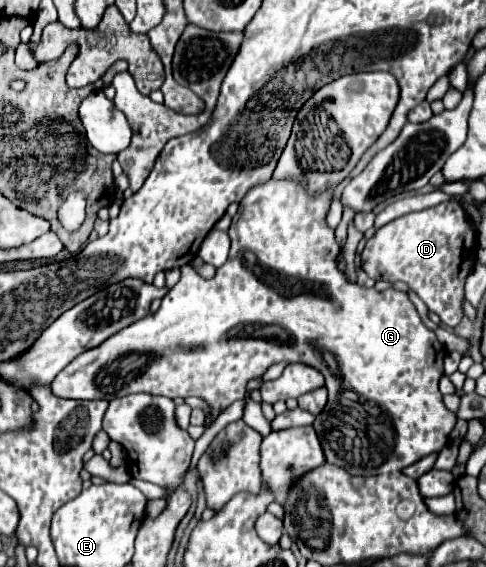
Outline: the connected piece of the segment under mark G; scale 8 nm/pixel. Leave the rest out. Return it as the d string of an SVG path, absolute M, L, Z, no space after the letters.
M268 180L264 186L254 186L248 194L246 194L246 198L240 202L240 208L238 208L238 214L236 214L236 218L232 220L232 226L230 226L230 232L228 232L228 236L231 239L231 246L230 246L230 258L228 258L228 262L222 266L222 268L218 268L216 270L216 276L212 278L212 280L204 280L202 276L192 268L190 264L185 265L180 268L181 276L178 281L178 284L162 298L162 306L158 308L158 312L156 314L148 314L146 318L142 318L142 320L138 320L138 322L134 322L134 324L130 324L126 330L120 330L118 334L114 334L114 336L110 336L106 342L102 342L100 346L96 346L94 350L86 350L86 352L82 352L78 358L74 358L56 378L54 378L54 382L50 384L52 386L52 392L56 394L56 396L60 396L60 398L80 398L80 400L96 400L96 398L106 398L106 400L114 400L114 398L122 398L122 396L126 396L126 394L136 394L136 392L148 392L148 394L162 394L162 396L168 396L168 398L186 398L186 396L200 396L200 398L204 398L208 404L210 404L210 408L212 408L212 414L214 414L214 418L226 408L226 406L230 406L234 400L242 400L244 396L246 396L246 384L248 384L248 380L252 380L252 378L260 378L272 364L278 364L278 362L302 362L302 364L308 364L308 366L312 366L312 368L316 368L318 372L322 372L324 374L324 378L326 378L326 388L328 388L328 404L326 404L326 408L316 416L316 420L314 420L314 430L316 430L316 434L318 434L318 438L320 438L320 444L322 444L322 450L324 450L324 454L326 454L326 460L330 462L330 464L334 464L334 466L340 466L340 468L344 468L346 472L350 472L350 474L354 474L354 476L370 476L370 474L384 474L384 472L394 472L394 470L402 470L402 468L406 468L406 466L410 466L410 464L414 464L414 462L418 462L418 460L422 460L424 456L428 456L428 454L436 454L436 452L440 452L448 442L450 442L450 432L454 430L454 426L456 426L456 414L454 412L450 412L446 406L444 406L444 402L442 402L442 394L440 394L440 390L438 390L438 380L440 380L440 376L444 374L444 368L442 368L442 360L444 360L444 346L436 340L436 334L434 332L430 332L424 324L422 324L422 320L420 320L420 316L418 316L418 312L416 312L416 308L414 308L414 304L410 302L410 298L408 298L408 294L404 294L404 292L398 292L398 290L394 290L394 288L388 288L388 290L384 290L384 292L378 292L378 290L374 290L374 288L362 288L362 286L358 286L358 284L350 284L348 280L346 280L346 276L344 276L344 272L342 270L338 270L338 264L336 264L336 256L338 256L338 252L340 252L340 246L336 244L336 240L334 240L334 230L330 230L328 226L326 226L326 212L328 212L328 206L330 206L330 196L332 196L332 190L334 190L334 186L330 186L326 192L322 192L322 194L318 194L318 196L308 196L306 194L306 190L304 190L304 184L302 182L298 182L298 180L286 180L286 182L280 182L280 180Z

